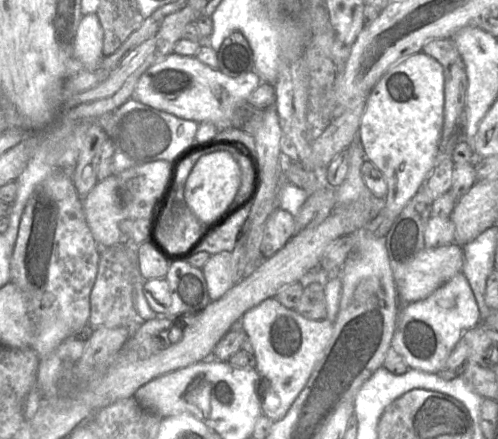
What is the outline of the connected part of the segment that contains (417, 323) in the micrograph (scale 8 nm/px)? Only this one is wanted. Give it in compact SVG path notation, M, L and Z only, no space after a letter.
M461 272L427 298L400 303L398 323L391 346L410 368L438 374L461 337L479 323L481 320L478 305L466 276Z

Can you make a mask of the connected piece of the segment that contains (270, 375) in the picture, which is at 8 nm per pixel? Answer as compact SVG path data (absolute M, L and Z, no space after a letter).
M271 297L247 310L238 326L248 335L254 348L256 369L262 379L259 383L262 413L272 422L279 421L305 387L326 349L333 334L334 321L307 319Z

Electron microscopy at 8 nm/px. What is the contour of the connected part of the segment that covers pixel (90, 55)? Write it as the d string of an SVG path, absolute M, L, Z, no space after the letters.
M96 13L83 16L78 27L73 58L80 62L86 71L96 71L103 55L104 32Z

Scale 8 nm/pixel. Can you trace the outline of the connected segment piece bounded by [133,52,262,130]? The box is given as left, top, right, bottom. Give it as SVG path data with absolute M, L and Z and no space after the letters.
M171 53L149 67L139 78L133 98L144 105L179 118L201 123L212 123L218 130L233 127L236 109L248 102L250 94L262 79L256 71L238 77L230 77L217 68L211 68L195 56Z

